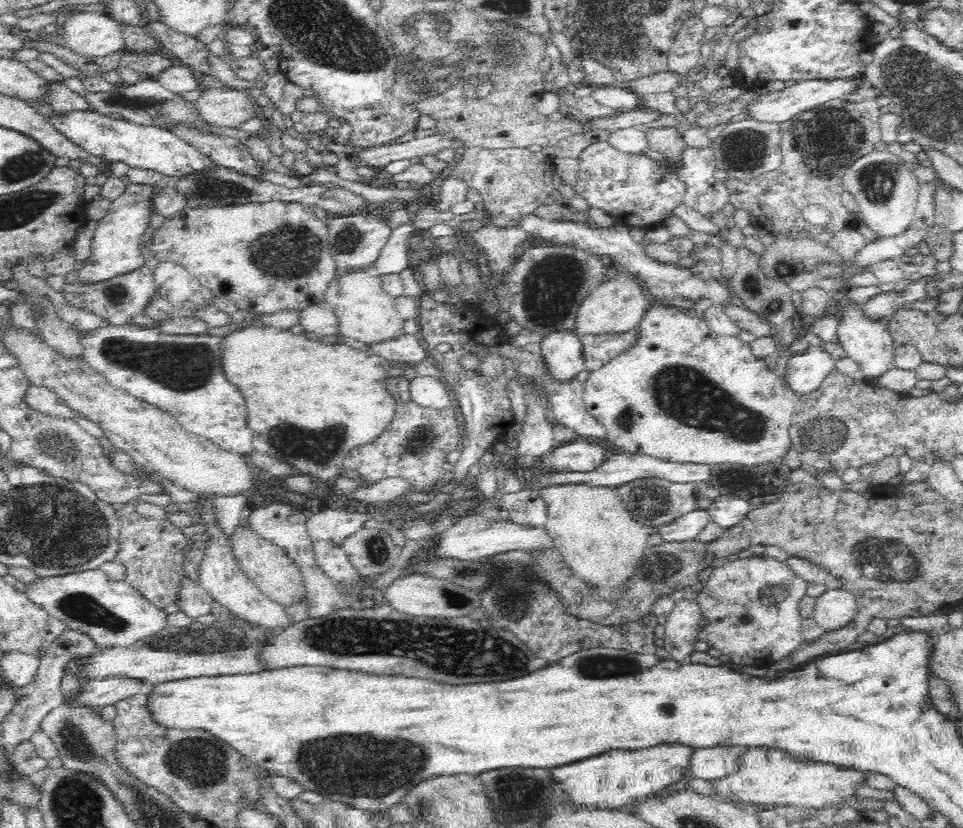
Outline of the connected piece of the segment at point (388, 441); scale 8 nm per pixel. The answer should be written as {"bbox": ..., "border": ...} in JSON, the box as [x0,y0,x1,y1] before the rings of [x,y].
{"bbox":[343,376,462,491],"border":[[[388,376],[385,389],[395,402],[392,420],[372,442],[349,450],[343,460],[343,469],[357,470],[368,484],[386,477],[400,477],[407,480],[414,491],[428,491],[434,484],[441,484],[446,480],[446,471],[442,466],[448,454],[460,448],[462,434],[458,433],[453,407],[436,411],[418,406],[411,402],[409,384],[410,380],[405,376]]]}

